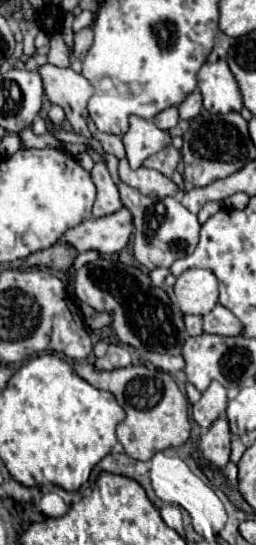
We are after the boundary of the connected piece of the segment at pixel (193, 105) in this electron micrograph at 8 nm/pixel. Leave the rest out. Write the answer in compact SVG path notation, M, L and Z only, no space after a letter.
M194 90L180 106L178 106L178 112L180 112L180 118L182 120L192 120L200 114L202 110L202 96L200 96L200 90Z

